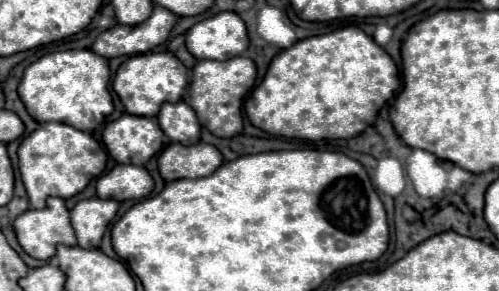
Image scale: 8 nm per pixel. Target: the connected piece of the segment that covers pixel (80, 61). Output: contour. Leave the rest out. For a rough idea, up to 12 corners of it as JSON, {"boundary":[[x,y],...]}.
{"boundary":[[51,52],[17,88],[37,122],[93,132],[111,112],[109,64]]}

